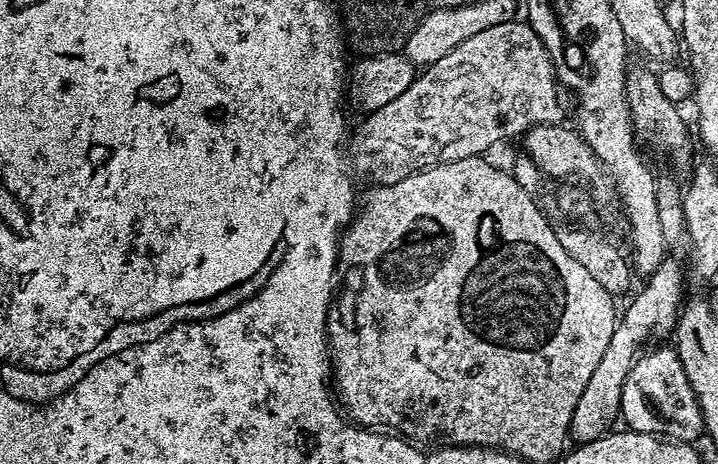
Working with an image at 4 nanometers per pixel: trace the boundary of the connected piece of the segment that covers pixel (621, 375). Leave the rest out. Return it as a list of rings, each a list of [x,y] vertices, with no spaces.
[[[661,264],[659,270],[647,277],[645,284],[648,285],[633,298],[632,305],[625,312],[623,309],[622,315],[617,319],[614,338],[610,338],[610,346],[606,346],[606,351],[598,361],[598,370],[594,370],[590,382],[586,382],[582,398],[578,398],[570,433],[573,441],[585,444],[596,440],[615,425],[612,423],[620,416],[622,388],[630,370],[636,364],[637,356],[642,352],[640,344],[646,343],[653,336],[673,335],[686,295],[684,296],[683,274],[678,269],[671,268],[670,264]]]

